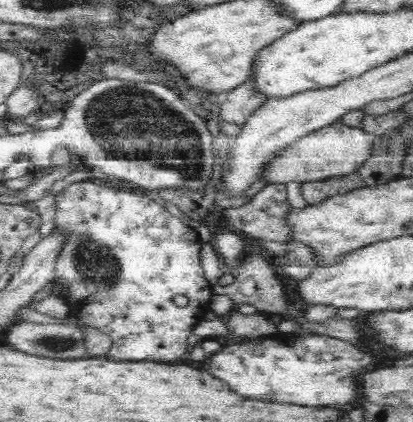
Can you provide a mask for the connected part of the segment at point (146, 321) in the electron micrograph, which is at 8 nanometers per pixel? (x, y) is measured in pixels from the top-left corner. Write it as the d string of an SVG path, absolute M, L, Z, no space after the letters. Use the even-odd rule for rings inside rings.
M87 179L72 183L53 196L53 233L63 238L55 257L52 283L66 291L63 301L68 307L69 317L108 337L112 347L106 351L106 359L176 361L190 351L188 340L194 327L211 311L209 302L214 285L206 278L201 265L201 239L194 229L172 215L164 205L134 195L132 191L116 191L112 187L100 187L100 182ZM175 296L187 297L188 306L177 307L173 302Z

